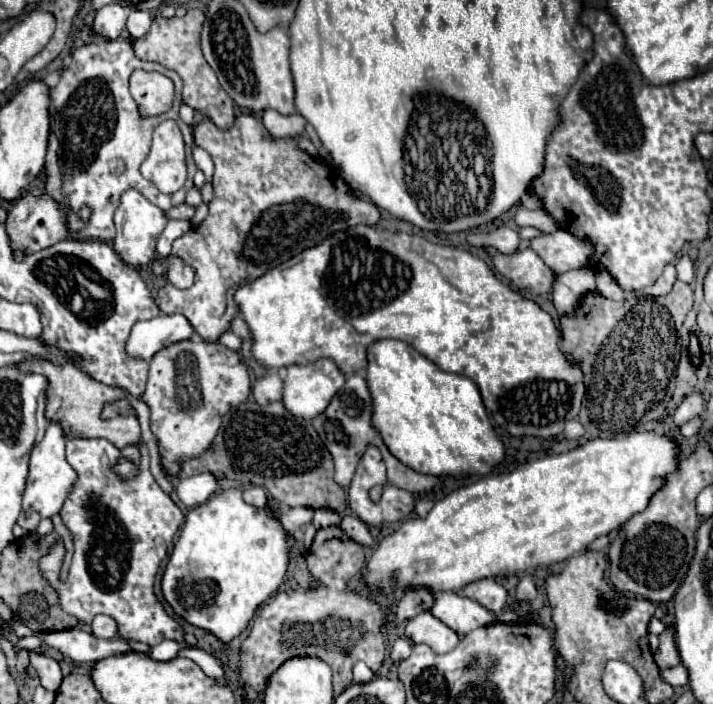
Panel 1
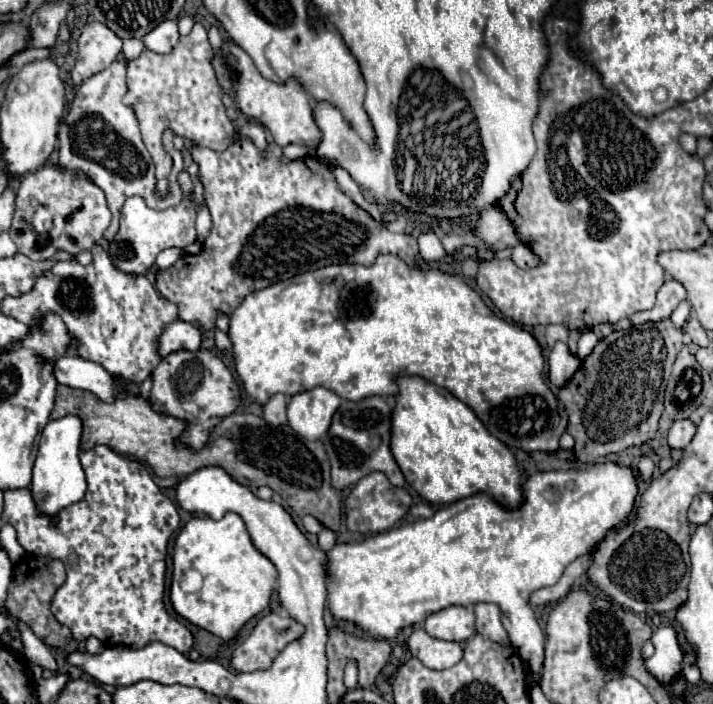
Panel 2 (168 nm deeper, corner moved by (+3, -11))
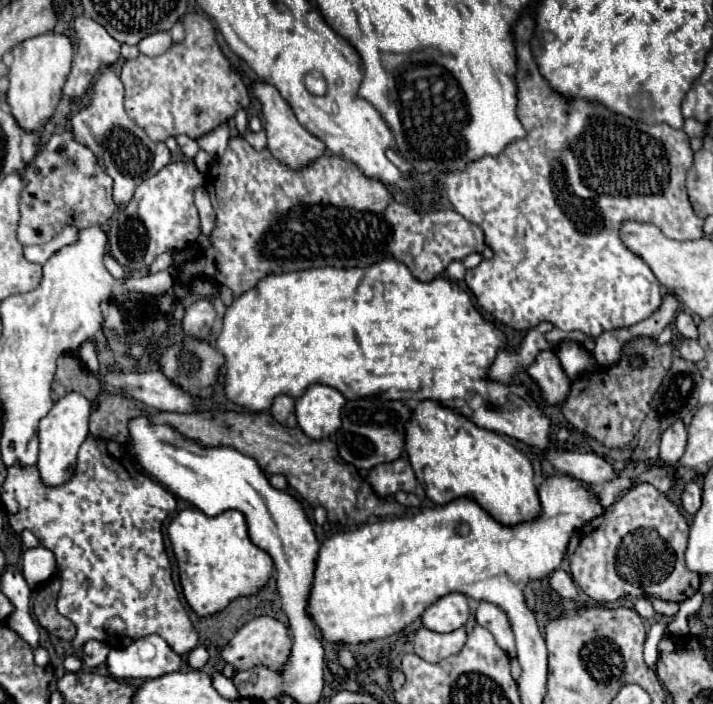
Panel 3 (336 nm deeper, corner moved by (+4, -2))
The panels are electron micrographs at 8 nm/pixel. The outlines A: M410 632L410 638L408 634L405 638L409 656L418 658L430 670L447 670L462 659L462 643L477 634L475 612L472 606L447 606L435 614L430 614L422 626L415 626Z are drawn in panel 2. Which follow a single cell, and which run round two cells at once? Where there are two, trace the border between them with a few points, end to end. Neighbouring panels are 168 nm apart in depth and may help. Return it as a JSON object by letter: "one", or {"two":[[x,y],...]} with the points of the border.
{"A":{"two":[[422,626],[434,637],[454,640],[461,644]]}}

